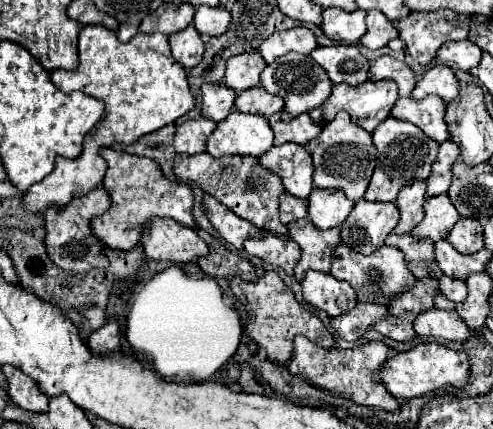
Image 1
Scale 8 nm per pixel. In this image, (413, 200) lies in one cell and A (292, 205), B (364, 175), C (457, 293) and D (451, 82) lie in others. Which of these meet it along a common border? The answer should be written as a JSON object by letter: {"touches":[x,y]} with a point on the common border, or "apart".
{"A":"apart","B":"apart","C":"apart","D":"apart"}

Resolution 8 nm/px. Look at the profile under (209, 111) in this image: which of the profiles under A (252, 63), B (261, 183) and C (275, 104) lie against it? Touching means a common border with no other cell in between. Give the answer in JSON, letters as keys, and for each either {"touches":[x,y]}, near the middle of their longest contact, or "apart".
{"A":{"touches":[229,87]},"B":"apart","C":{"touches":[234,101]}}

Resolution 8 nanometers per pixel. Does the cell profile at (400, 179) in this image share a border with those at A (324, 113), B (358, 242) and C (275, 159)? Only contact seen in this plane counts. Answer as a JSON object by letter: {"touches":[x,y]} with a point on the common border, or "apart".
{"A":{"touches":[379,123]},"B":{"touches":[377,201]},"C":"apart"}

